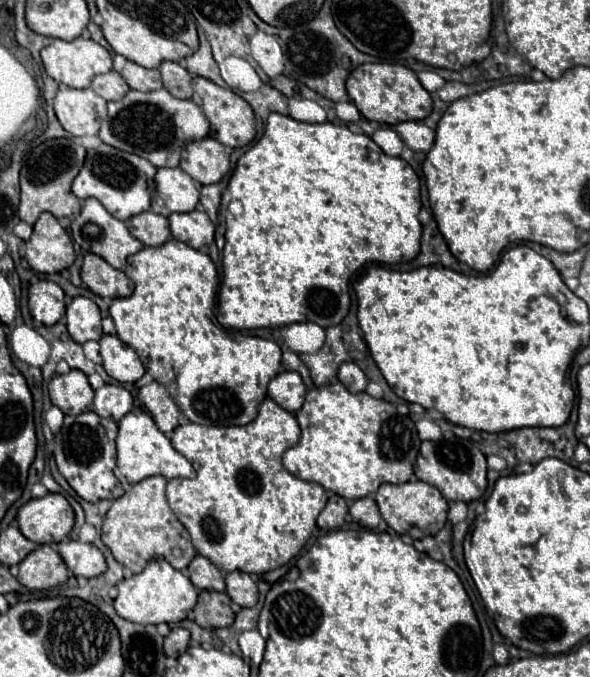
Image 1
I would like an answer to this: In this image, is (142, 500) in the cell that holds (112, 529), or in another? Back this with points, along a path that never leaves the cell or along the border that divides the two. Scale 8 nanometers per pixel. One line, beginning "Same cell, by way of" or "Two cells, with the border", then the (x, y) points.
Same cell, by way of (130, 518)

